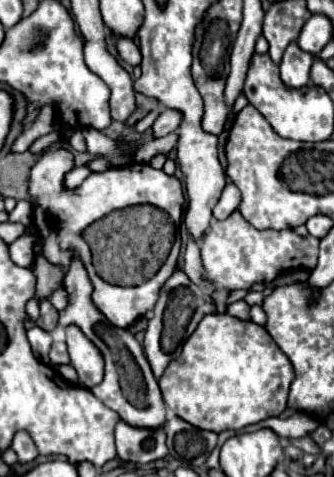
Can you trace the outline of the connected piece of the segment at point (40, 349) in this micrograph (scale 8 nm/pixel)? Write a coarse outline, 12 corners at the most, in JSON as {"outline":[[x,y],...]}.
{"outline":[[30,328],[32,352],[50,362],[52,336],[42,328]]}

